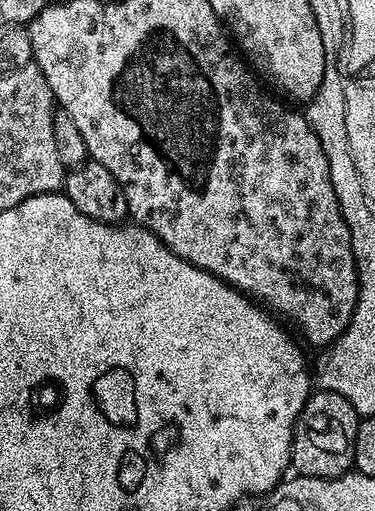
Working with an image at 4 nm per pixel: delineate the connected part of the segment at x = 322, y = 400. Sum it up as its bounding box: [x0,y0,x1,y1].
[291,391,358,480]

